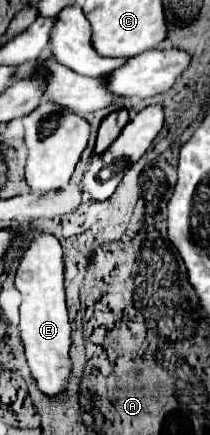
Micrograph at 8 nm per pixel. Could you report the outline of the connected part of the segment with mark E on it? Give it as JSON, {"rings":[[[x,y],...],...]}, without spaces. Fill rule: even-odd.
{"rings":[[[40,234],[30,248],[24,252],[24,258],[18,264],[16,288],[22,292],[20,304],[20,336],[24,340],[28,366],[38,388],[48,398],[58,398],[68,390],[68,380],[72,374],[70,360],[70,320],[64,300],[64,264],[62,248],[54,236]]]}

